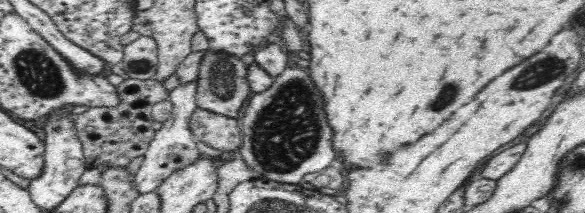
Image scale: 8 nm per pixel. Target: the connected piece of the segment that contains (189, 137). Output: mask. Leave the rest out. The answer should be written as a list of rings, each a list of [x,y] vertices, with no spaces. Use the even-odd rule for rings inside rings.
[[[196,81],[179,85],[170,92],[169,102],[173,105],[172,113],[169,115],[168,120],[163,123],[162,129],[156,132],[154,140],[150,142],[143,155],[144,160],[142,160],[140,168],[138,168],[138,172],[132,178],[134,189],[138,191],[138,195],[156,190],[164,180],[182,168],[192,165],[197,159],[202,157],[189,127],[189,119],[197,108],[196,94]]]

